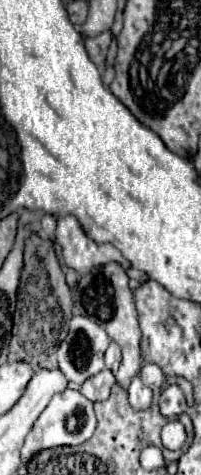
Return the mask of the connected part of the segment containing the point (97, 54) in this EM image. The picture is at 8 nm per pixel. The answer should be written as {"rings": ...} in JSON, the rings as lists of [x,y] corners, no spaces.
{"rings":[[[103,31],[103,35],[85,39],[85,47],[87,47],[89,59],[91,59],[99,69],[103,69],[103,65],[105,65],[103,61],[105,61],[105,55],[107,55],[107,49],[109,49],[111,39],[113,39],[111,31]]]}

